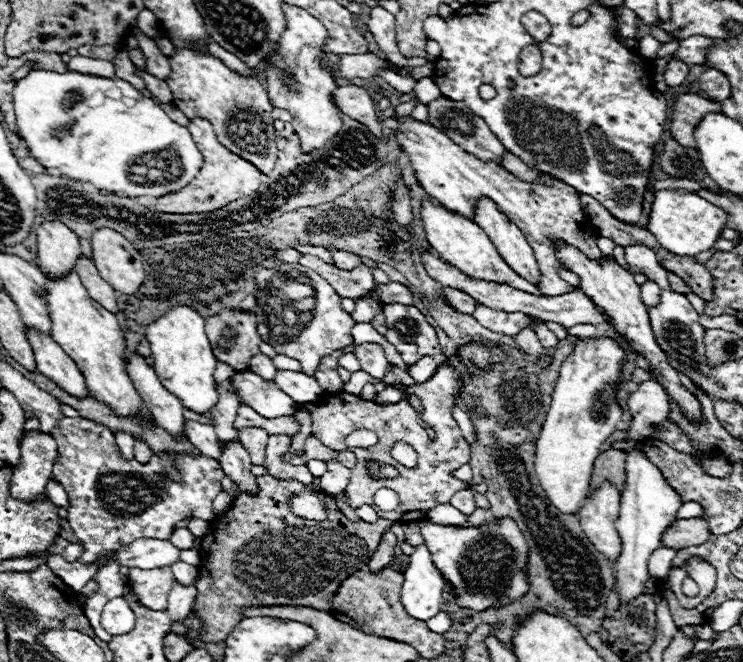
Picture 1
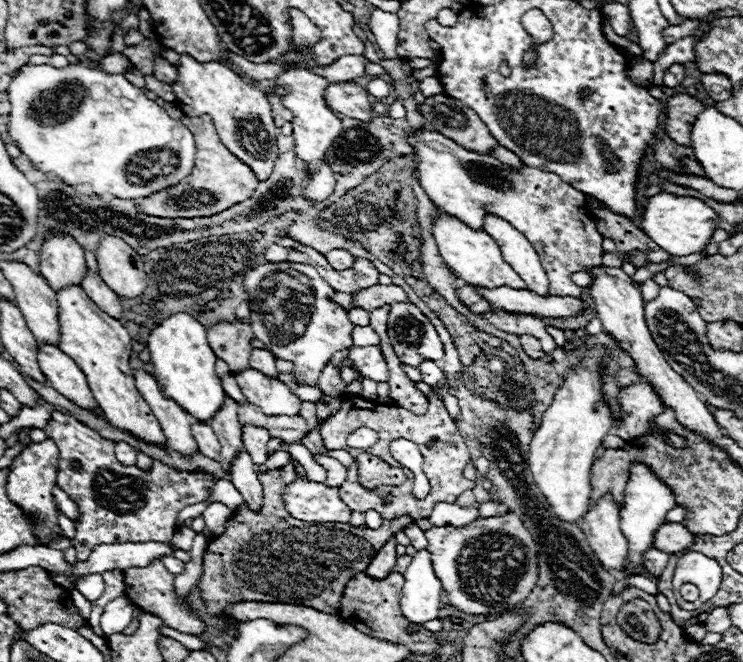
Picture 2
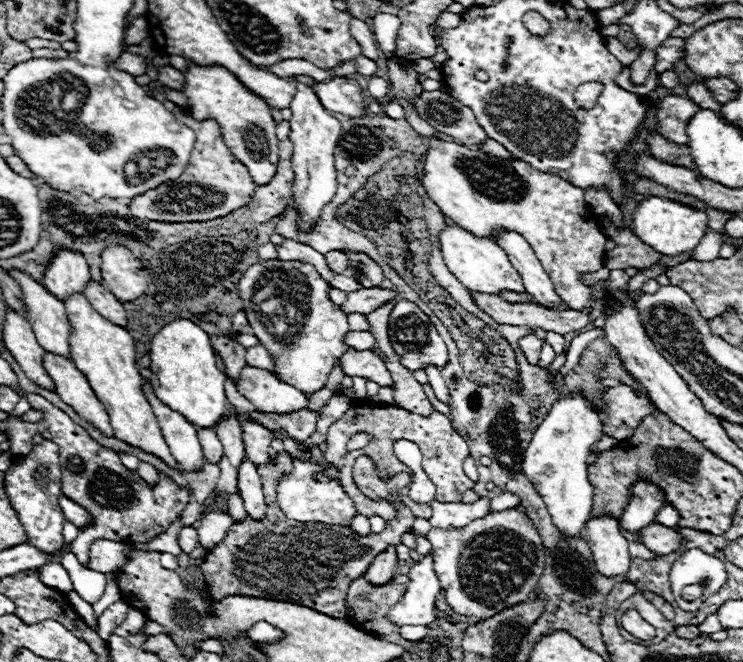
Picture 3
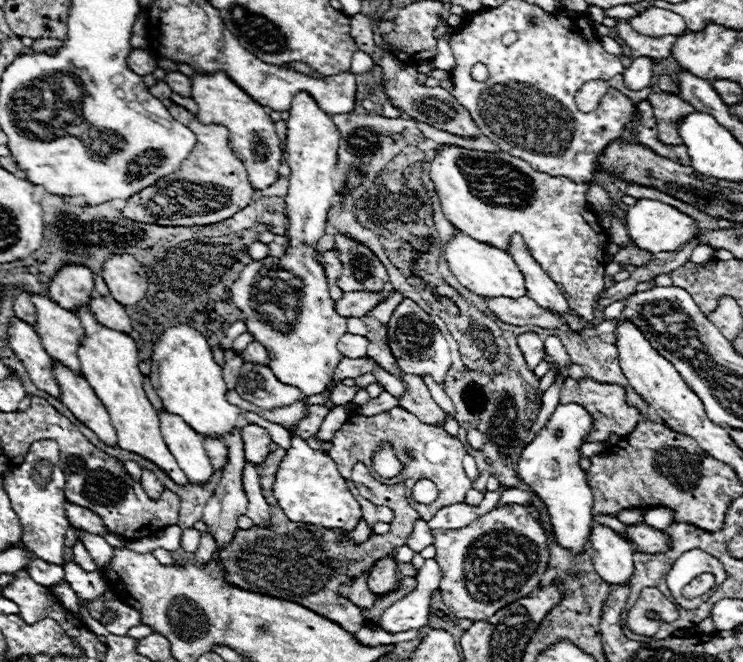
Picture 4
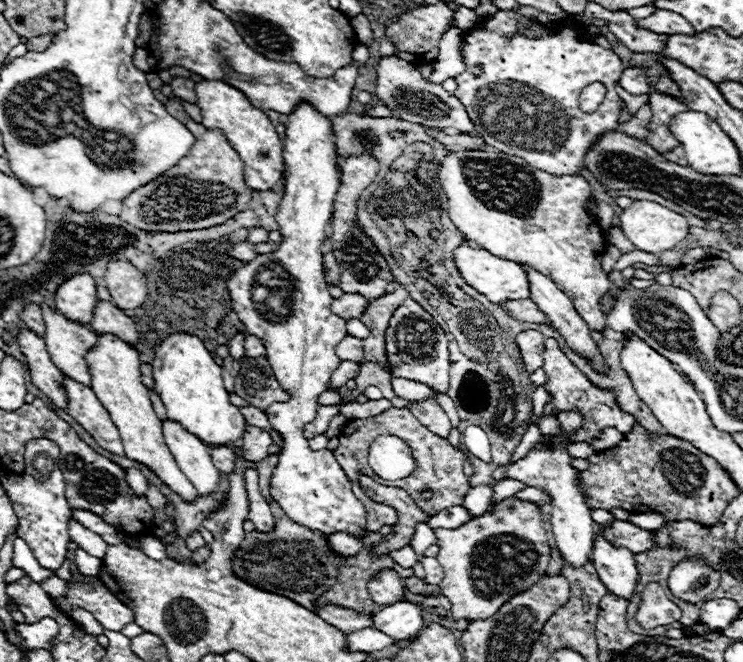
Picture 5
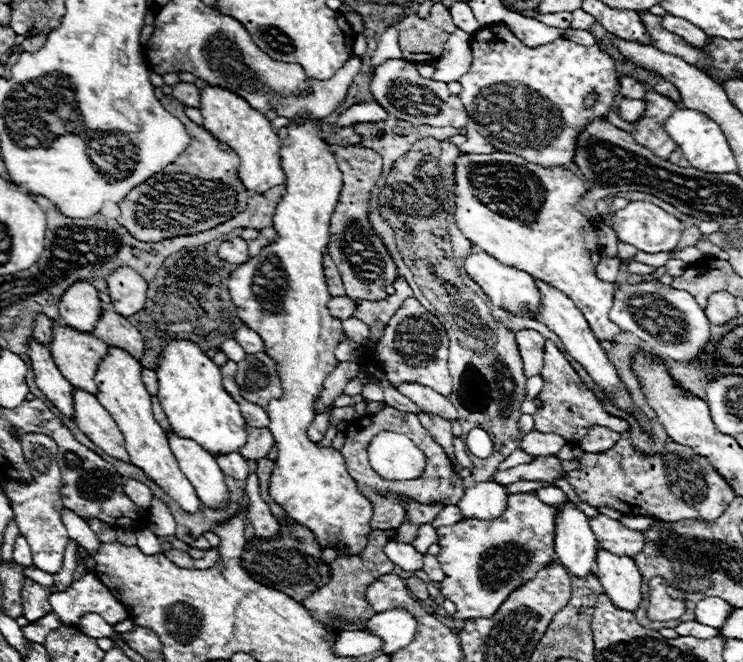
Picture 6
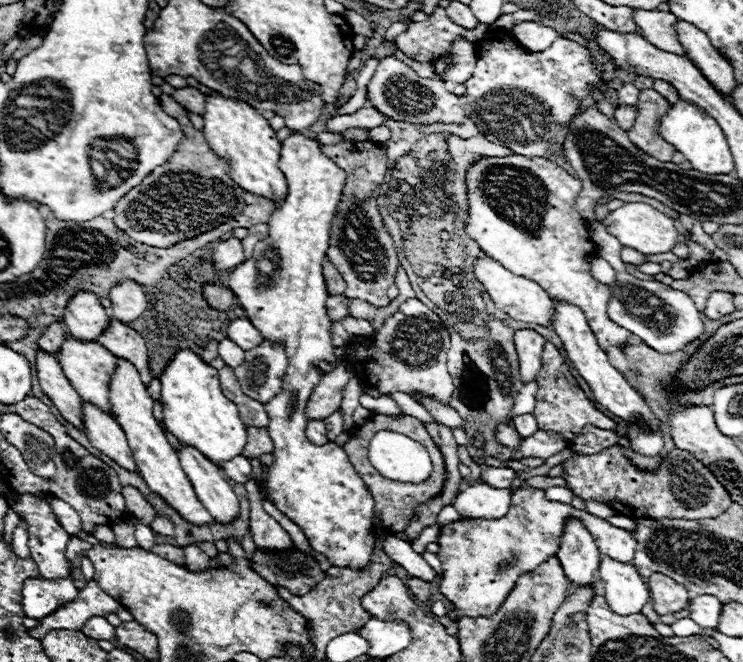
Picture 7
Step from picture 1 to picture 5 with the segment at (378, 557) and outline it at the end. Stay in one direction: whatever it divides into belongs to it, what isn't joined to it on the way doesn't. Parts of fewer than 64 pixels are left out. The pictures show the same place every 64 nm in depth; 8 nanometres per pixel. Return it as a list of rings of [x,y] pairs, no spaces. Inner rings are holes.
[[[382,570],[376,574],[376,578],[368,582],[368,592],[378,606],[390,606],[394,602],[406,600],[402,578],[394,570]]]

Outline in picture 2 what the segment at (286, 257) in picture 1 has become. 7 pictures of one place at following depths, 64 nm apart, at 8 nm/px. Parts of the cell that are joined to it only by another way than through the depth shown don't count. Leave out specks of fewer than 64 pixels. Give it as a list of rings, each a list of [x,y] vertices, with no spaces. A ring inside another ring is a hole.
[[[272,244],[264,250],[264,258],[268,262],[282,262],[282,260],[286,260],[286,248],[282,248],[278,244]]]

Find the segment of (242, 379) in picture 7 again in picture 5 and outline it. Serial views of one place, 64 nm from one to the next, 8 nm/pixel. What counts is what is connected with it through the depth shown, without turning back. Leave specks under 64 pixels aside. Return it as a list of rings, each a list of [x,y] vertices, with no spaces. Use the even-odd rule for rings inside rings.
[[[264,356],[242,360],[234,392],[248,404],[262,410],[266,410],[272,402],[288,400],[288,394],[280,388],[278,380],[274,378],[274,370]]]

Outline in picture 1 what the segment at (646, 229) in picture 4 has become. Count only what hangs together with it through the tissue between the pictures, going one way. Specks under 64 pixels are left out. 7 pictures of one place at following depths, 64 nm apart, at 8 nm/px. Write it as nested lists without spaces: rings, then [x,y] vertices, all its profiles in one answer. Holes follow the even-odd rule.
[[[660,190],[652,200],[646,230],[654,234],[654,238],[660,242],[664,250],[670,250],[672,254],[678,256],[694,256],[698,252],[710,250],[716,244],[724,224],[726,224],[724,210],[712,206],[704,198],[680,190]]]

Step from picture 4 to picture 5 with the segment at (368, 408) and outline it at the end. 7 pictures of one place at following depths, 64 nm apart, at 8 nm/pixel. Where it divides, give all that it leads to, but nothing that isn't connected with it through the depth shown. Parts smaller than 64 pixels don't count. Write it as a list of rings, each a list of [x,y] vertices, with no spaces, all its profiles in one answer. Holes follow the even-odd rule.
[[[382,398],[380,400],[368,400],[363,404],[348,403],[342,405],[339,412],[348,419],[364,419],[381,414],[391,406],[392,404],[388,399]]]

